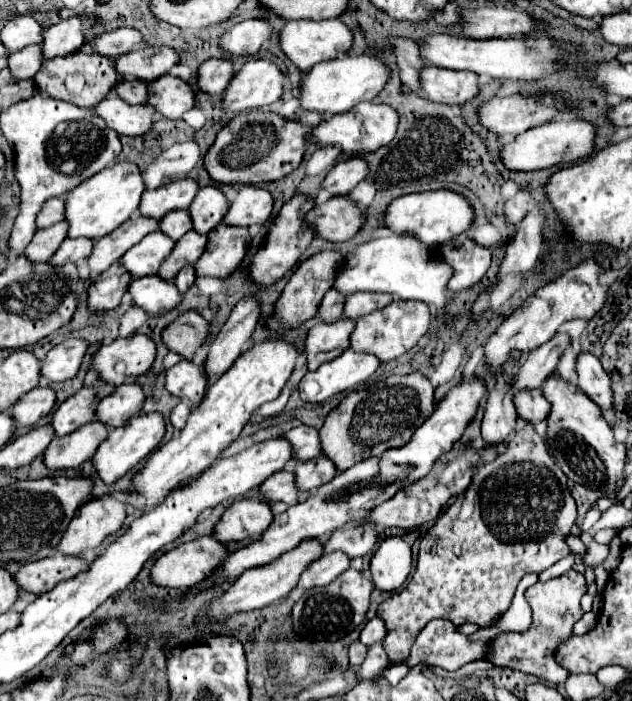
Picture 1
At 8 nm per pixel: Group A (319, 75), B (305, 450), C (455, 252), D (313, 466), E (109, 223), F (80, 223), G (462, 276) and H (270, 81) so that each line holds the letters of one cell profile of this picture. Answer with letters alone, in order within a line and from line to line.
A
B
C G
D
E F
H

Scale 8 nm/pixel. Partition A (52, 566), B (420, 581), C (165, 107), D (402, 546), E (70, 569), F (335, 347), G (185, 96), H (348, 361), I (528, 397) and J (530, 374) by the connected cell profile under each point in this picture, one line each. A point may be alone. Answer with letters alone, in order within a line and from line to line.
A E
B
C G
D
F
H
I
J

